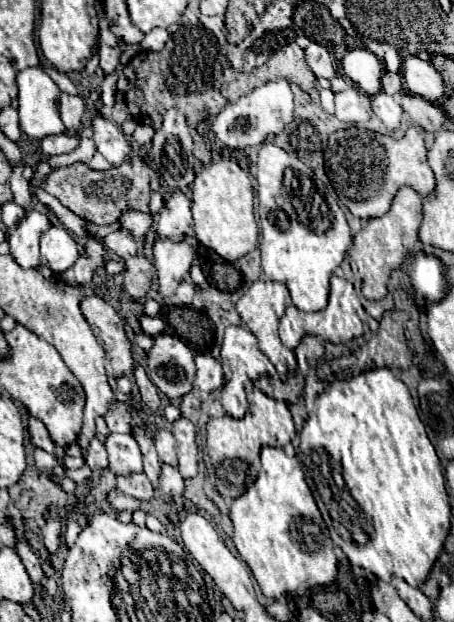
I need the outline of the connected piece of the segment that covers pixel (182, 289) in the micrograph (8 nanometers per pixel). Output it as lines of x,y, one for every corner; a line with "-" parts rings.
181,280
181,284
177,286
177,292
175,292
177,300
185,306
191,305
191,300
195,296
195,284
189,282
189,280

